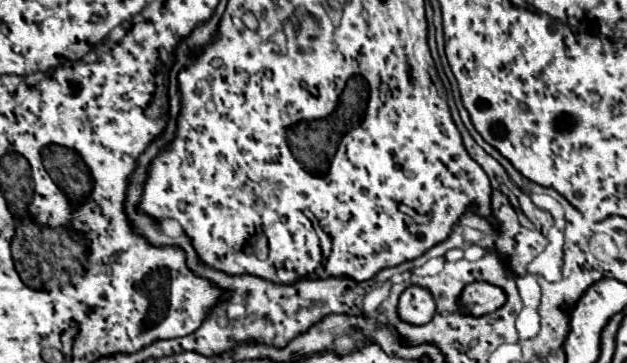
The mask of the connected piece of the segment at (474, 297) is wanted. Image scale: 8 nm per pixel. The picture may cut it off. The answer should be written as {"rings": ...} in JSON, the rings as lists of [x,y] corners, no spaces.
{"rings":[[[486,282],[468,284],[462,290],[462,296],[458,298],[462,314],[470,314],[470,316],[490,314],[490,312],[498,310],[504,302],[506,302],[504,292],[498,286],[492,286]]]}

